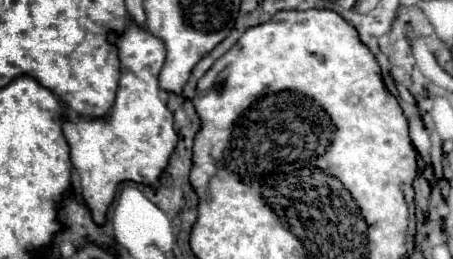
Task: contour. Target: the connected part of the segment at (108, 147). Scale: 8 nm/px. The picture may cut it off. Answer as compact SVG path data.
M130 24L122 36L110 34L110 40L118 46L122 64L120 86L116 94L114 110L106 118L68 122L64 120L62 132L70 146L70 160L80 178L82 198L88 204L92 220L98 226L106 224L106 212L122 182L136 182L154 186L164 168L168 156L176 148L176 132L172 128L172 112L160 100L158 74L164 66L164 44L148 30Z

